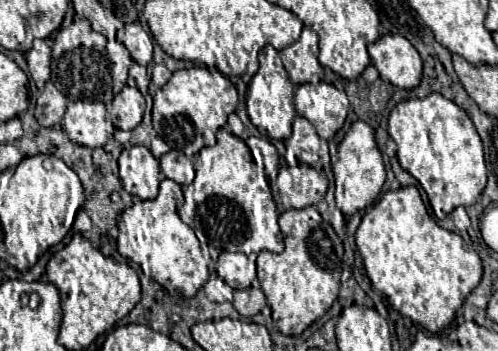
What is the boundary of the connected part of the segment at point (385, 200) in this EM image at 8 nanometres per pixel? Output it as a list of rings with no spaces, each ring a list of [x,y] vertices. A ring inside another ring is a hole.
[[[414,186],[386,192],[362,216],[356,246],[372,286],[386,296],[398,314],[422,324],[432,334],[440,334],[454,320],[456,310],[482,280],[476,250],[430,218]]]

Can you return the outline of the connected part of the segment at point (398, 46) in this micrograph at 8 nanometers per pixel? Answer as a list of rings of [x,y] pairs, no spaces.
[[[400,34],[382,36],[368,46],[372,66],[378,68],[380,78],[392,86],[412,90],[422,78],[422,60],[416,48]]]

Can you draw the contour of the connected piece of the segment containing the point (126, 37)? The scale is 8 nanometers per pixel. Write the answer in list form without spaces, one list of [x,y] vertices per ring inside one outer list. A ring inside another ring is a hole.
[[[139,21],[125,25],[117,32],[116,37],[130,50],[134,62],[138,62],[140,66],[146,66],[152,62],[152,40]]]

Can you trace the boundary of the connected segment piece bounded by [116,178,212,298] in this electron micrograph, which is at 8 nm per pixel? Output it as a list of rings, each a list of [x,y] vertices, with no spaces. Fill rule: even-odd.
[[[162,180],[160,192],[154,200],[136,198],[130,208],[120,214],[118,220],[118,252],[130,258],[141,267],[144,275],[154,278],[162,284],[170,296],[190,298],[194,296],[209,278],[209,264],[212,262],[206,255],[196,234],[186,226],[178,216],[178,200],[182,198],[182,188],[174,180]],[[142,234],[148,234],[150,246]]]

